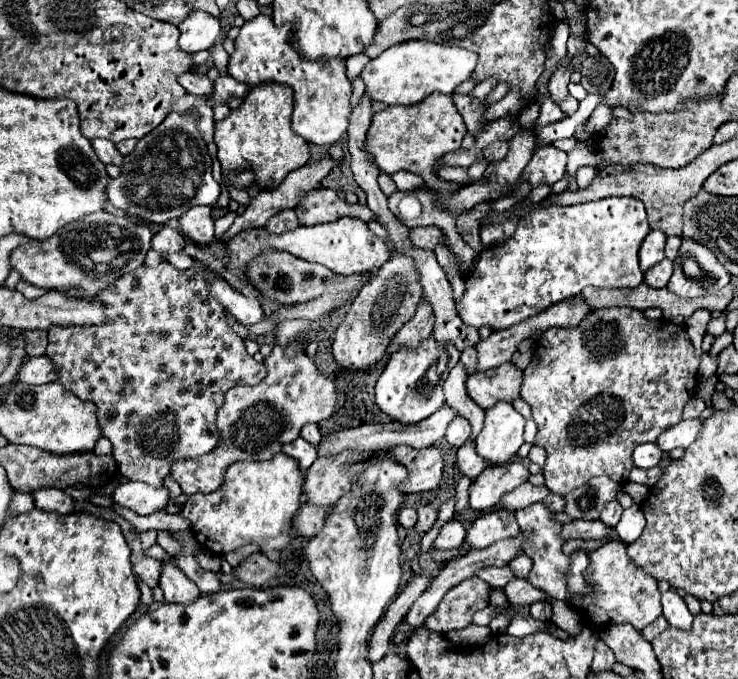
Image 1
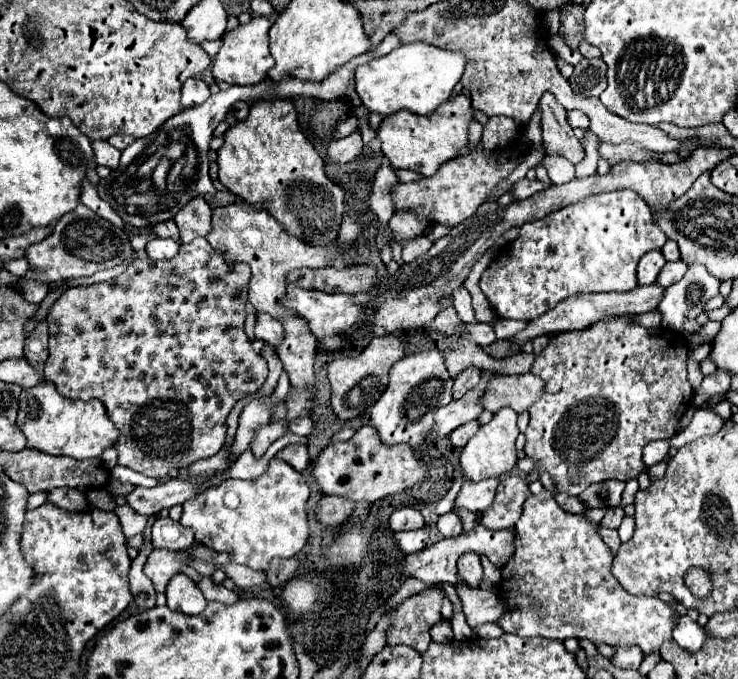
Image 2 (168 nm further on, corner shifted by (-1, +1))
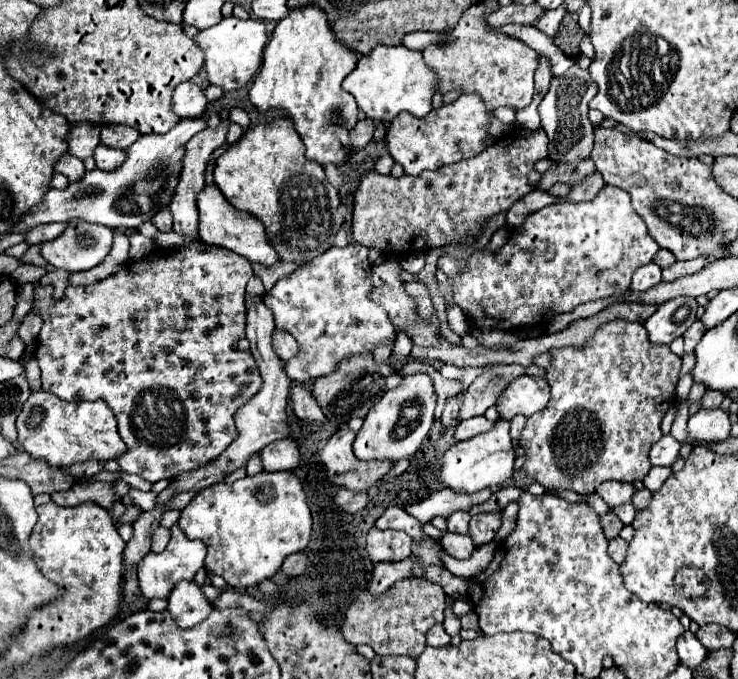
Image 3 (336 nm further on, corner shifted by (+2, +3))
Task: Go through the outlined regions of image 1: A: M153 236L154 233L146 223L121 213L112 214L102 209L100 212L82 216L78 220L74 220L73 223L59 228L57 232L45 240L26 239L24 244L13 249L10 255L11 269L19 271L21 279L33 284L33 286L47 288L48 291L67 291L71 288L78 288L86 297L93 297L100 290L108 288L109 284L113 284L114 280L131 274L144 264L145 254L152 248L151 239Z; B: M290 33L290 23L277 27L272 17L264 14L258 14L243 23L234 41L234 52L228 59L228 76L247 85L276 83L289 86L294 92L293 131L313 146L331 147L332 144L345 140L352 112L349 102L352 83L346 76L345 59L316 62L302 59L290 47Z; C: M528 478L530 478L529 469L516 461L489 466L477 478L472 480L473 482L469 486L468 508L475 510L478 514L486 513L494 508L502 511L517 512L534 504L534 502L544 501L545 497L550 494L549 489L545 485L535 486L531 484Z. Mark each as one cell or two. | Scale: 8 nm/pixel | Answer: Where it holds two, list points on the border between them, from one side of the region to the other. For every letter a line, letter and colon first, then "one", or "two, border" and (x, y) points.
A: one
B: one
C: two, border (527, 481), (507, 492), (496, 503), (495, 507)

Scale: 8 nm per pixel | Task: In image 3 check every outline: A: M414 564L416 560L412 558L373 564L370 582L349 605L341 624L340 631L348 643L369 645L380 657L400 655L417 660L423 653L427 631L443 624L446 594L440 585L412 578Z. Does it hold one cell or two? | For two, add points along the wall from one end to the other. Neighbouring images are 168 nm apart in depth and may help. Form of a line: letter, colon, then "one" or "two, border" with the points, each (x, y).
A: two, border (411, 578), (405, 577), (396, 580), (379, 595), (374, 595), (365, 588)

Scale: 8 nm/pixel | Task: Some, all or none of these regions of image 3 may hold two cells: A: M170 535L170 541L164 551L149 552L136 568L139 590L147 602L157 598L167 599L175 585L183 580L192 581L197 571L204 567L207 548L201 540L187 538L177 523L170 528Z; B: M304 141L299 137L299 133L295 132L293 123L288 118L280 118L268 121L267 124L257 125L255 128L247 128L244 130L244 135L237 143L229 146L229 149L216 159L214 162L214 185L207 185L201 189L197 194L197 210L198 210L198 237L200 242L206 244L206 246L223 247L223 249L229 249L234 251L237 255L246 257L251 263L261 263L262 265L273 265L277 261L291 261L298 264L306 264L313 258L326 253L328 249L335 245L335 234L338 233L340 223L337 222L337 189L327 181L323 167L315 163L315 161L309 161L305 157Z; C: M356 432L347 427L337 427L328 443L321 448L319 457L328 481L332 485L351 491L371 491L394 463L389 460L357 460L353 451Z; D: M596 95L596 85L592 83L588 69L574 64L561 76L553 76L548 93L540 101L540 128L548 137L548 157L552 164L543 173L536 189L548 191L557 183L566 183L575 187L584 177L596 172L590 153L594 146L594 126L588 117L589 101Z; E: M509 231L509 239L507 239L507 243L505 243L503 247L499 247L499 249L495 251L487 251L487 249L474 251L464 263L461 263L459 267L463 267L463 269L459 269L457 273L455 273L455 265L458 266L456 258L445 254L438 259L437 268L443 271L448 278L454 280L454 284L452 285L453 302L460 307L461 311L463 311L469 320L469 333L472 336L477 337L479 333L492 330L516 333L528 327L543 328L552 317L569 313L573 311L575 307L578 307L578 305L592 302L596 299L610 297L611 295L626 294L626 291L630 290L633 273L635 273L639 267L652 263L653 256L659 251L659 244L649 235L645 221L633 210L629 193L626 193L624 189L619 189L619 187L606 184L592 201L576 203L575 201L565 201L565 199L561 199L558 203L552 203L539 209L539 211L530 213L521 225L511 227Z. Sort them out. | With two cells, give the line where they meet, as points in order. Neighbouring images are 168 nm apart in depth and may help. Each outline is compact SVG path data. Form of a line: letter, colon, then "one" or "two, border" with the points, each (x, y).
A: one
B: two, border (214, 183), (234, 206), (253, 216), (262, 225), (278, 260)
C: one
D: two, border (589, 158), (587, 157), (576, 164), (552, 162)
E: one

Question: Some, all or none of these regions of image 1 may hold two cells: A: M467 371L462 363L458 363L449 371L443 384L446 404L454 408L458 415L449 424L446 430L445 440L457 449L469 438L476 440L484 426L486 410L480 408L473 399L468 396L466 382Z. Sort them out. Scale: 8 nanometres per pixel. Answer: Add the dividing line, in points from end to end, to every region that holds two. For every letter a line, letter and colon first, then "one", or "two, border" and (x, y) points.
A: two, border (457, 415), (461, 415), (470, 425), (470, 437)

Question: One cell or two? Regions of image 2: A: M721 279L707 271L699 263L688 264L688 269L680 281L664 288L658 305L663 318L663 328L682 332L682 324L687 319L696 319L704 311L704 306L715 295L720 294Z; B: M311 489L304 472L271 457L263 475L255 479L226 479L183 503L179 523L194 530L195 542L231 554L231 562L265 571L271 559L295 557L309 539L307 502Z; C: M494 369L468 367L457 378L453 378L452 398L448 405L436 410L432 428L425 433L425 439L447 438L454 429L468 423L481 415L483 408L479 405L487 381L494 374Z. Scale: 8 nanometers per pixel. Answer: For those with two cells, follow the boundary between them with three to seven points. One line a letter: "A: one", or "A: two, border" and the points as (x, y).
A: one
B: one
C: two, border (482, 369), (477, 384), (462, 396), (453, 400)

